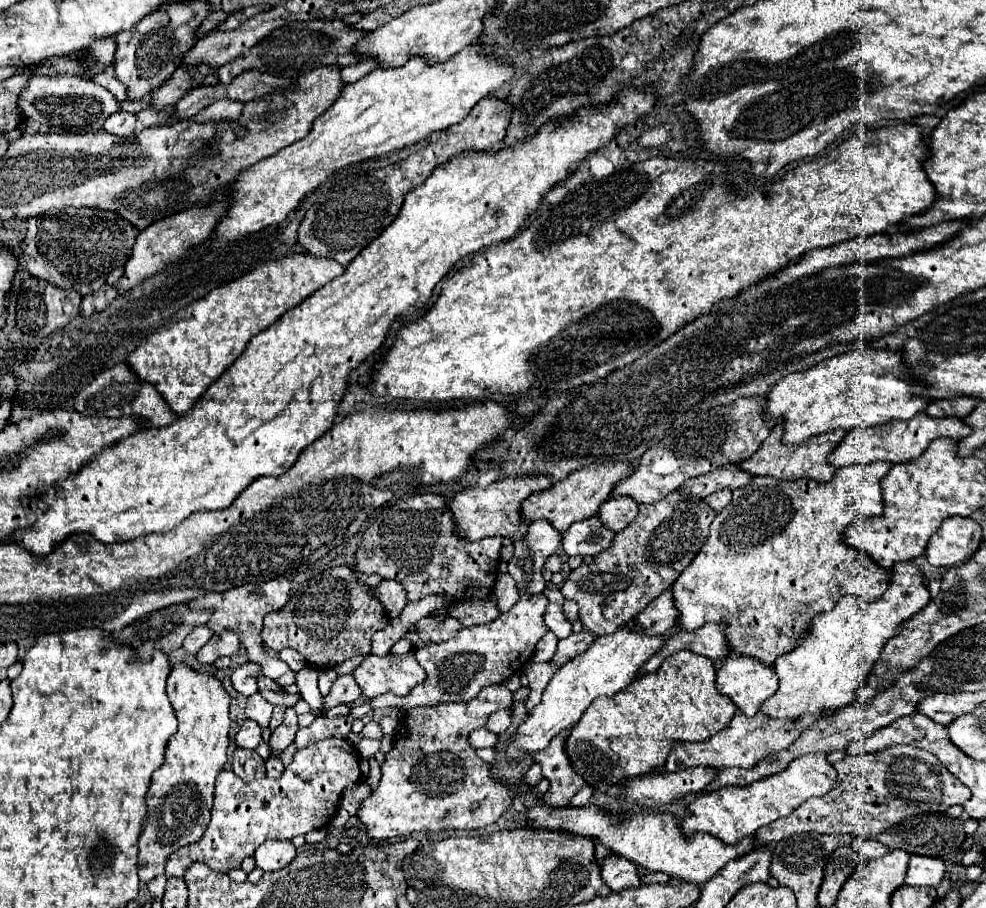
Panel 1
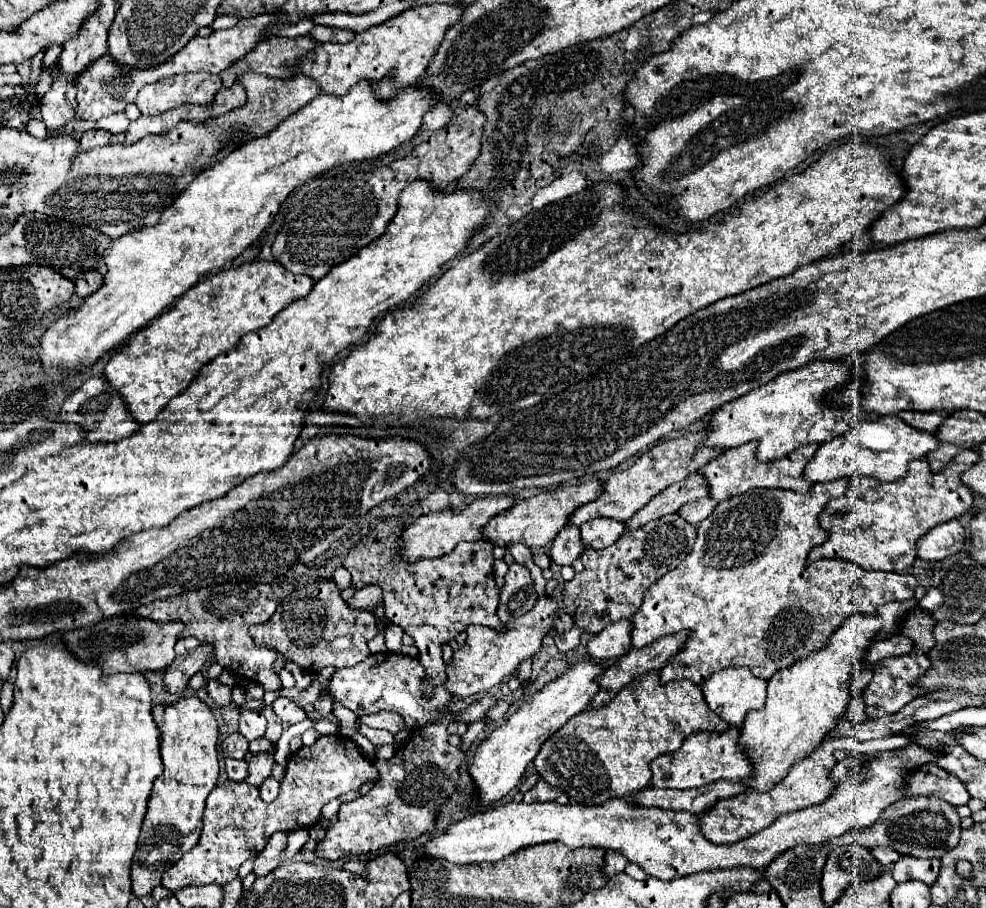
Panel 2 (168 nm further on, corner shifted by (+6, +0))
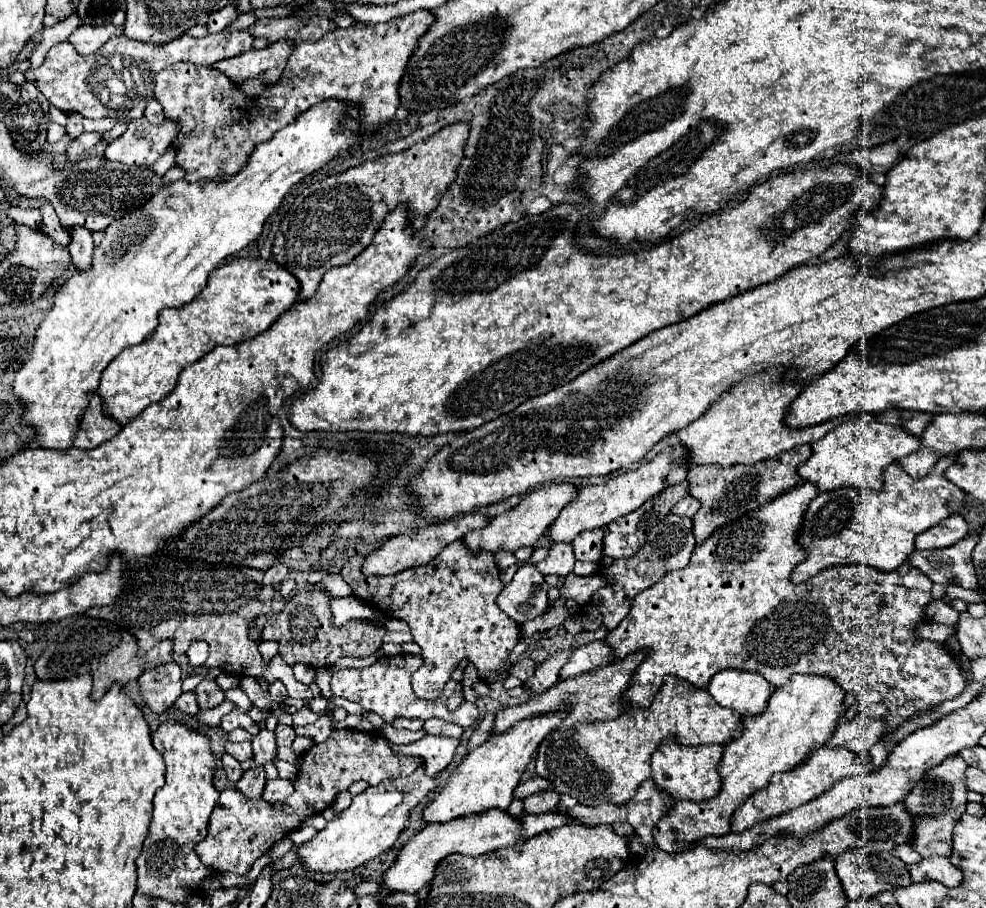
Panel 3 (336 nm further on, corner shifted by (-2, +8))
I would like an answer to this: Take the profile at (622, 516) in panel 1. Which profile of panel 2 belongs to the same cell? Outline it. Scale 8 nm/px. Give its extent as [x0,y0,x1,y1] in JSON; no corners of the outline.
[579,517,623,551]

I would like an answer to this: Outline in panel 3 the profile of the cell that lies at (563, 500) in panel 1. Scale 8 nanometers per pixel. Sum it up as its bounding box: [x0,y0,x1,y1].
[463,483,579,553]

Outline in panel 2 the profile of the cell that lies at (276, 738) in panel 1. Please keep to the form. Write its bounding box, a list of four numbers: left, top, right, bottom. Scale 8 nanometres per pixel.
[245,753,275,787]

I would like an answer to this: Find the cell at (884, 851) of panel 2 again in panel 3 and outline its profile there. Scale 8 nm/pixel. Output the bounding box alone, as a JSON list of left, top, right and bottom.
[893,843,921,865]

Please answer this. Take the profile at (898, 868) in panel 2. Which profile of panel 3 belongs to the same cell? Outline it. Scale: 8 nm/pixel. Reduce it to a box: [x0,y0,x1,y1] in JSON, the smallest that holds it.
[909,855,963,887]

